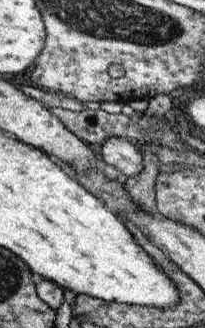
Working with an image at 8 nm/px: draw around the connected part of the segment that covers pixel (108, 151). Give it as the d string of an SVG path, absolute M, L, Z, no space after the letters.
M108 137L101 143L101 161L103 165L114 167L122 178L137 176L143 165L139 145L125 137Z

